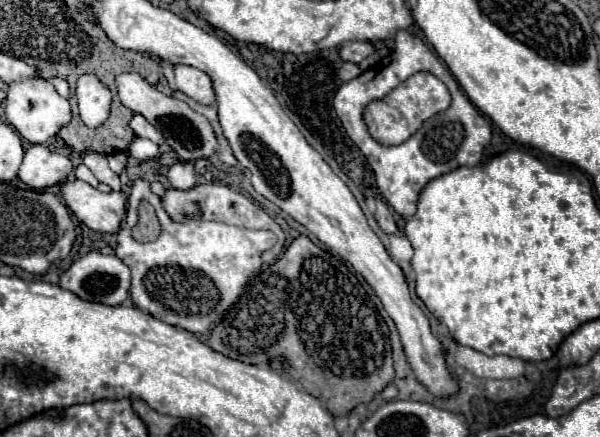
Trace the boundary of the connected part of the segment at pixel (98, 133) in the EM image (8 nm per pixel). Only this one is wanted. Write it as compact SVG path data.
M116 97L112 103L112 119L106 123L90 129L90 127L76 127L62 129L62 139L68 147L84 153L84 151L96 151L102 155L124 151L126 145L134 139L134 131L128 127L128 121L132 117L132 111L126 109Z

